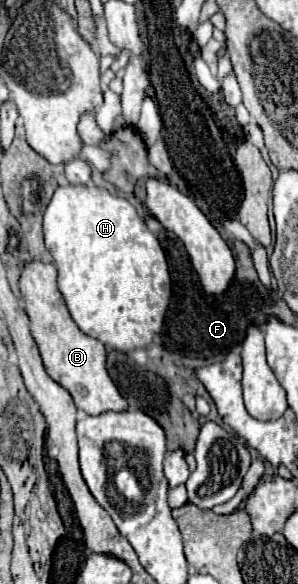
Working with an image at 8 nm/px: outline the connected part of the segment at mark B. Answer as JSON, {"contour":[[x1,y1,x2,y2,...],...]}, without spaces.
{"contour":[[32,261,22,271,20,291,26,303,26,313,30,317,30,331,38,343,46,373,72,395,76,407,88,415,100,415,104,411,126,411,128,403,106,371,104,345,98,339,82,333,66,309,66,303,56,285,56,267,52,263]]}

